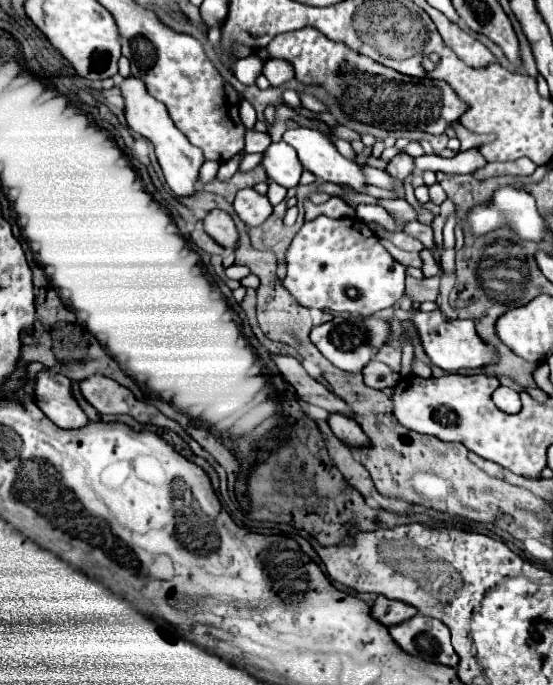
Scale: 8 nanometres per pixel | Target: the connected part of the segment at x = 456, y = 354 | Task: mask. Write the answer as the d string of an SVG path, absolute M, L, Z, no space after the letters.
M408 301L400 303L400 307L412 315L410 321L418 331L424 353L428 355L428 359L436 367L454 373L454 371L460 371L460 369L472 369L472 367L484 367L484 365L496 363L494 349L490 345L482 343L482 339L478 337L478 333L474 329L472 319L450 319L440 309L436 309L432 313L424 313L420 309L414 309Z

